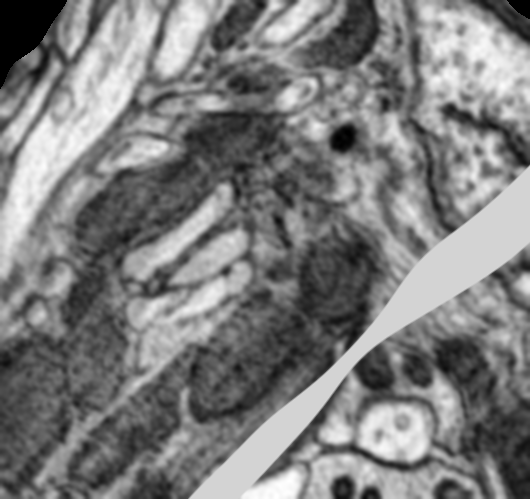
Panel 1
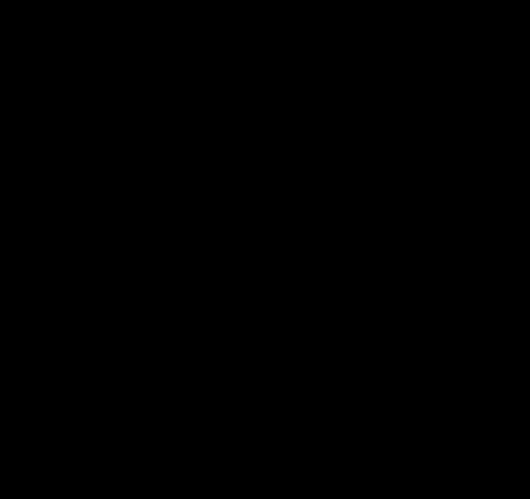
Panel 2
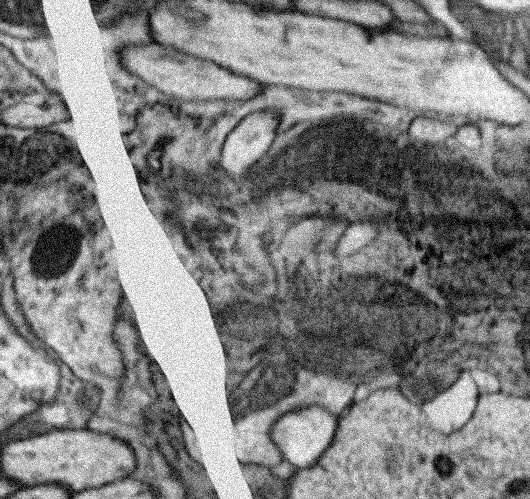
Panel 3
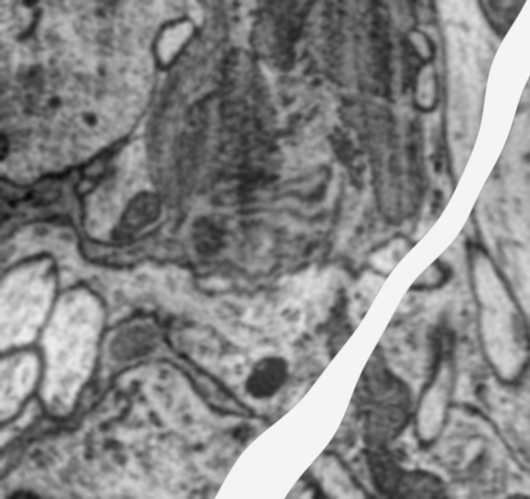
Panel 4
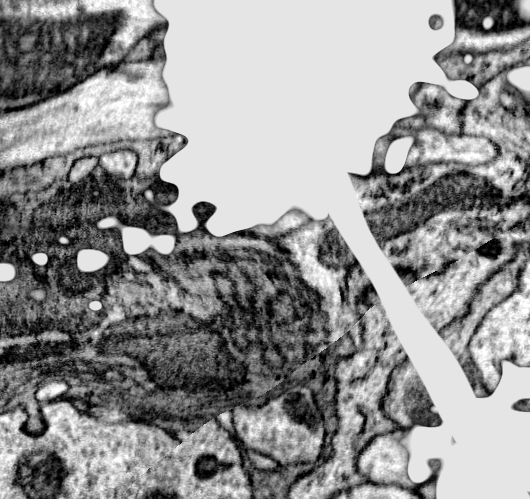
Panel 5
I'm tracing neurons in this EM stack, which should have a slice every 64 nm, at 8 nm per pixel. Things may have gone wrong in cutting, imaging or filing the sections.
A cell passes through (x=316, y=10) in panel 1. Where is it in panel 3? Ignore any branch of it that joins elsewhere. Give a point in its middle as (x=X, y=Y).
(x=35, y=115)

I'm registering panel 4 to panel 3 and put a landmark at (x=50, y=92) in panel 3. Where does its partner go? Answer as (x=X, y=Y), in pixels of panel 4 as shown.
(x=481, y=437)

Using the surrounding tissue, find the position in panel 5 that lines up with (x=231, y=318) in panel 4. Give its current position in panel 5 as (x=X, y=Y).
(x=427, y=298)

